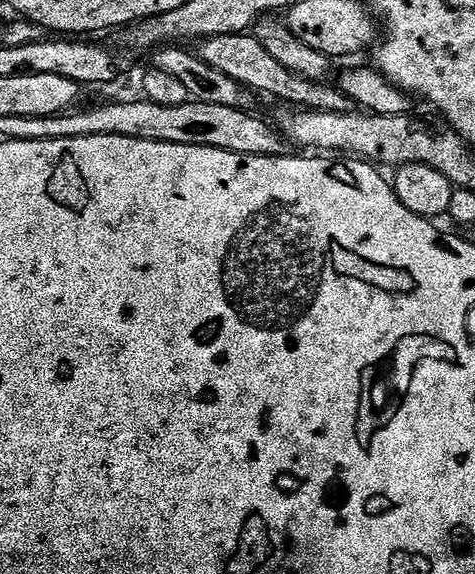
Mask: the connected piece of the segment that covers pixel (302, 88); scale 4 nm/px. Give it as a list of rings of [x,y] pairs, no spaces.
[[[250,33],[237,35],[219,35],[217,38],[202,41],[197,54],[203,61],[221,74],[226,74],[234,81],[241,82],[251,91],[262,95],[269,94],[292,107],[310,111],[329,113],[349,113],[356,111],[357,106],[338,87],[322,81],[301,79],[286,70],[279,62],[270,57],[269,52],[261,46],[258,39]]]

